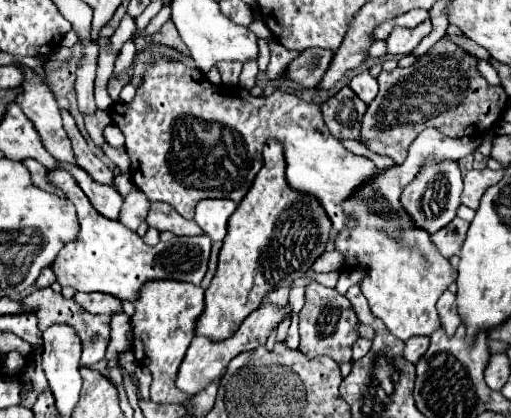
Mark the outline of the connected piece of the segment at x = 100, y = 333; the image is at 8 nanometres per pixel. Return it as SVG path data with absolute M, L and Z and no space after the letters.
M37 289L33 293L29 293L27 297L21 299L23 307L29 307L31 313L37 317L39 321L39 331L43 333L49 325L55 323L67 323L75 329L75 333L81 339L83 345L83 353L81 353L81 367L91 367L99 361L105 361L105 353L107 353L107 345L109 345L109 315L89 315L83 307L79 307L73 299L63 299L61 293L55 293L53 289Z

